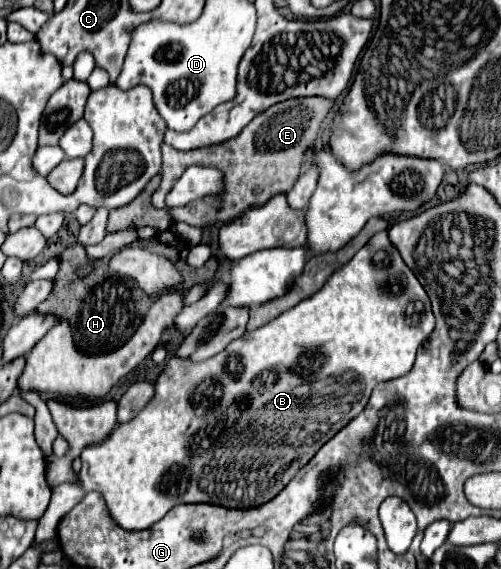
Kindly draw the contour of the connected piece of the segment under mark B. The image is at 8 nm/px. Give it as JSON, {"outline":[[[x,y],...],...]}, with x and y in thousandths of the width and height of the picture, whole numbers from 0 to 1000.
{"outline":[[[770,406],[750,409],[747,420],[758,420],[758,424],[743,420],[735,431],[727,431],[683,473],[675,473],[651,494],[651,501],[635,515],[627,515],[611,529],[599,529],[595,540],[583,540],[579,547],[555,554],[547,564],[467,596],[443,620],[403,638],[343,624],[307,673],[307,698],[303,705],[291,708],[291,719],[283,719],[283,726],[275,726],[251,747],[236,747],[204,779],[176,782],[166,789],[160,800],[164,821],[154,831],[152,847],[152,852],[164,859],[164,866],[168,866],[168,852],[180,852],[184,863],[204,866],[224,909],[236,916],[244,930],[255,930],[255,933],[295,930],[299,923],[319,916],[343,891],[359,884],[427,884],[427,888],[447,888],[467,895],[491,895],[491,891],[523,888],[543,873],[551,873],[575,852],[575,845],[635,796],[635,789],[647,779],[655,779],[679,754],[687,754],[707,733],[715,733],[731,719],[739,691],[754,673],[802,663],[822,649],[834,610],[854,596],[854,589],[866,578],[866,554],[862,554],[858,525],[850,511],[842,508],[826,480],[814,473],[814,466],[802,459],[794,438],[786,438],[786,431],[778,431],[770,417],[774,417]]]}

